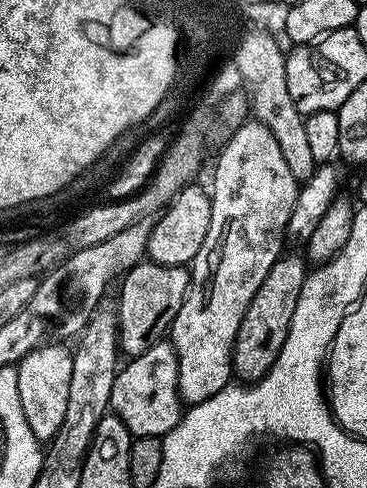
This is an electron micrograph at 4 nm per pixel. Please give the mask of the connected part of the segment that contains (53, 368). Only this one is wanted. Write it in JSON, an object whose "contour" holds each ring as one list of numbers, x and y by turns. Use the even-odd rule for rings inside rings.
{"contour":[[53,341,35,347,16,365,20,408,24,408,24,420,28,420,28,428,32,428,42,444,49,443,56,432,60,432,60,424,64,424,64,412,68,412,68,384,72,384,74,355,71,347,61,346,61,341]]}

